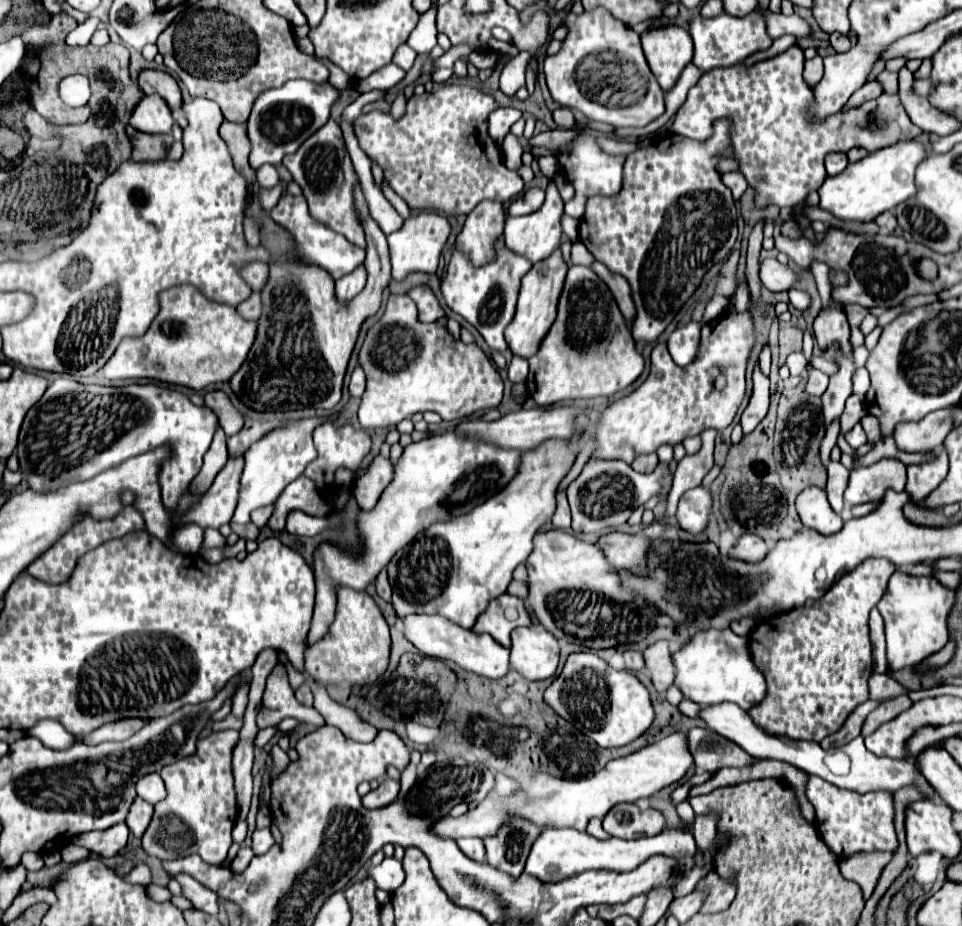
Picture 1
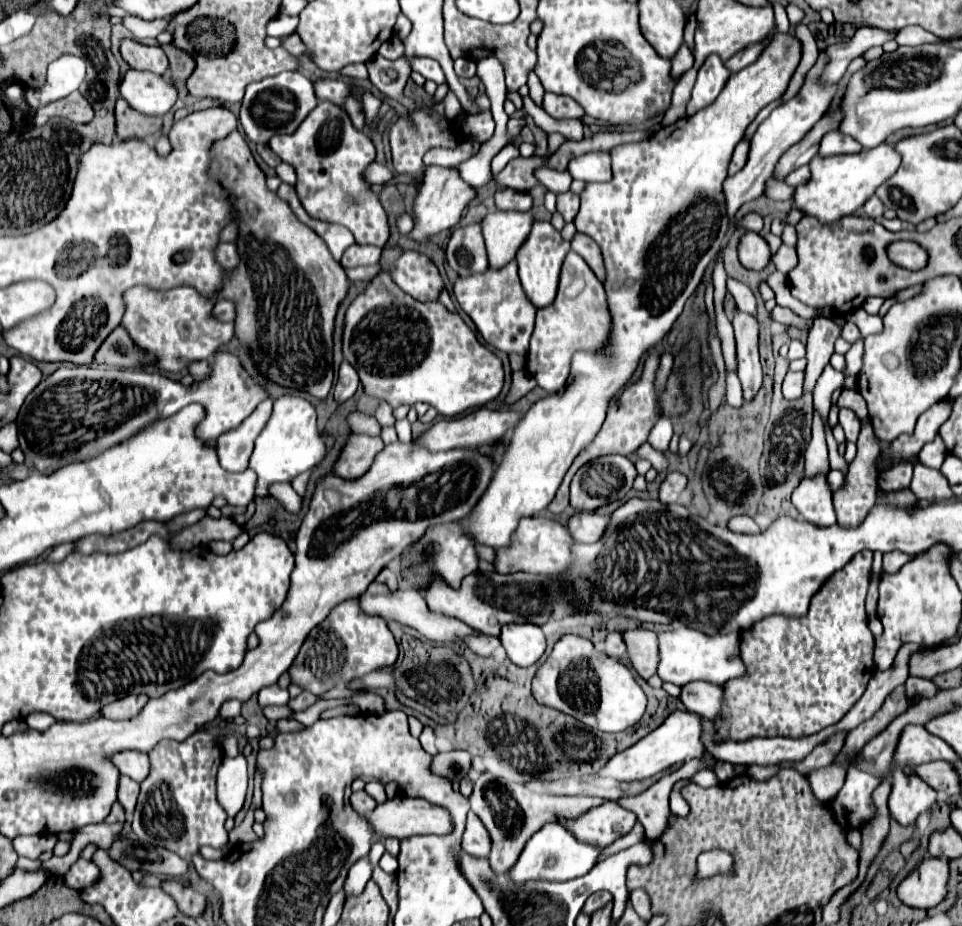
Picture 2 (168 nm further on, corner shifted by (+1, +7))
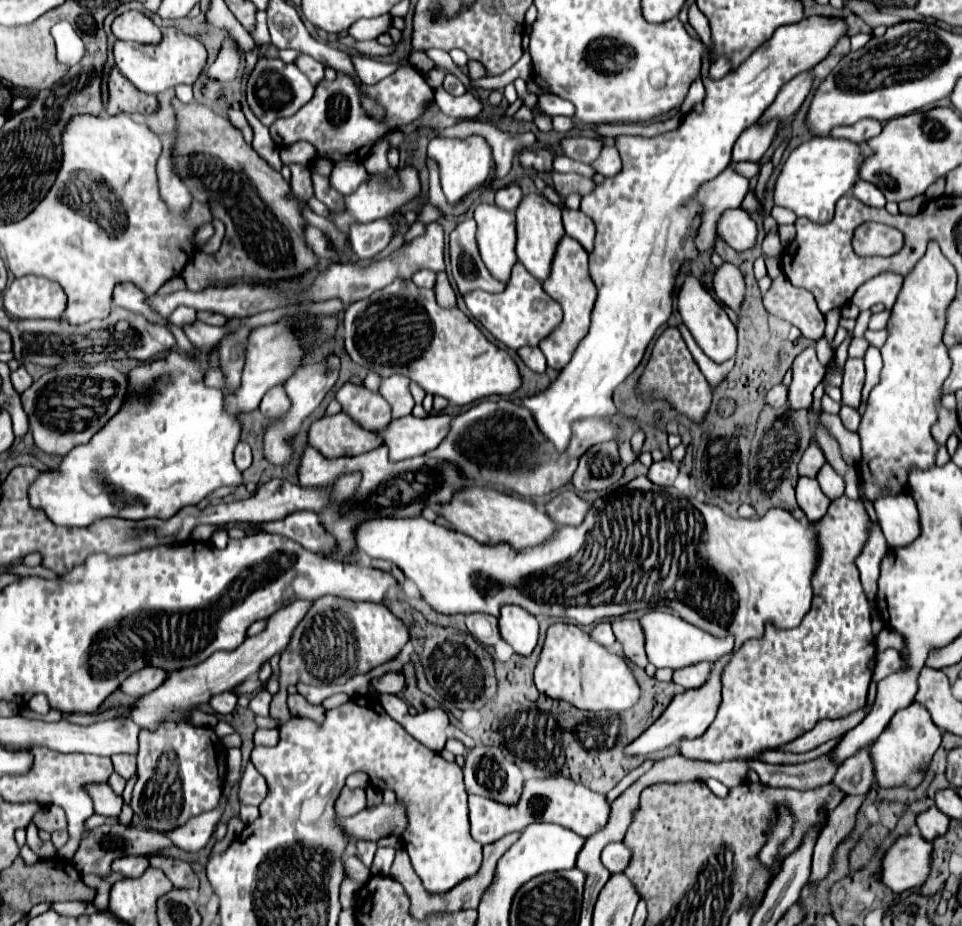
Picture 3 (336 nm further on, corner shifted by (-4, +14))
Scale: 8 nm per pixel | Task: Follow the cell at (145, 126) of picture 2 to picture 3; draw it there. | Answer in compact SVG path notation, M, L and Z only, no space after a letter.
M111 68L109 80L109 102L107 102L107 114L119 114L119 112L153 112L157 110L157 98L153 94L139 92L133 88L125 76L117 68Z

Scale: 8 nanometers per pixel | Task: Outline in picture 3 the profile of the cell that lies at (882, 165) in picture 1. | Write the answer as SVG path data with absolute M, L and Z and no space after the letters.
M815 136L799 144L795 150L791 150L775 182L775 188L773 188L775 206L783 206L795 212L799 218L803 216L817 224L825 224L833 220L835 202L853 188L855 180L859 178L859 164L867 154L869 154L869 148L865 148L865 144L837 140L831 136L825 136L825 138Z

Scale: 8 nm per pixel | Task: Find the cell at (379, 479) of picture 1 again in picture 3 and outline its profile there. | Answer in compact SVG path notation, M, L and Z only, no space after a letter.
M345 412L315 420L309 426L307 440L325 458L357 456L381 446L381 440L373 432L355 424Z

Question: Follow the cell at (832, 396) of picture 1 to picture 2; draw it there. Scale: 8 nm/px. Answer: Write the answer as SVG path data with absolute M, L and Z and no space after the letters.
M814 413L812 423L812 441L804 451L806 459L806 477L826 473L828 471L828 449L826 449L826 423L822 415Z

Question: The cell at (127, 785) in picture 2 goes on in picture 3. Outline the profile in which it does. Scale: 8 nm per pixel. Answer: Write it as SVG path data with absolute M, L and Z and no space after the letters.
M121 754L121 756L111 756L113 760L113 768L115 772L119 772L123 778L131 778L137 770L137 764L135 764L135 756L129 756L129 754Z

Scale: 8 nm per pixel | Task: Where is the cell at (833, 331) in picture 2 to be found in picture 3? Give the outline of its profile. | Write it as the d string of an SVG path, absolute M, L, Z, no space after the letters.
M815 348L803 350L793 362L793 380L787 390L789 408L793 410L809 408L813 400L813 390L823 380L823 376L825 376L825 368L817 360Z

